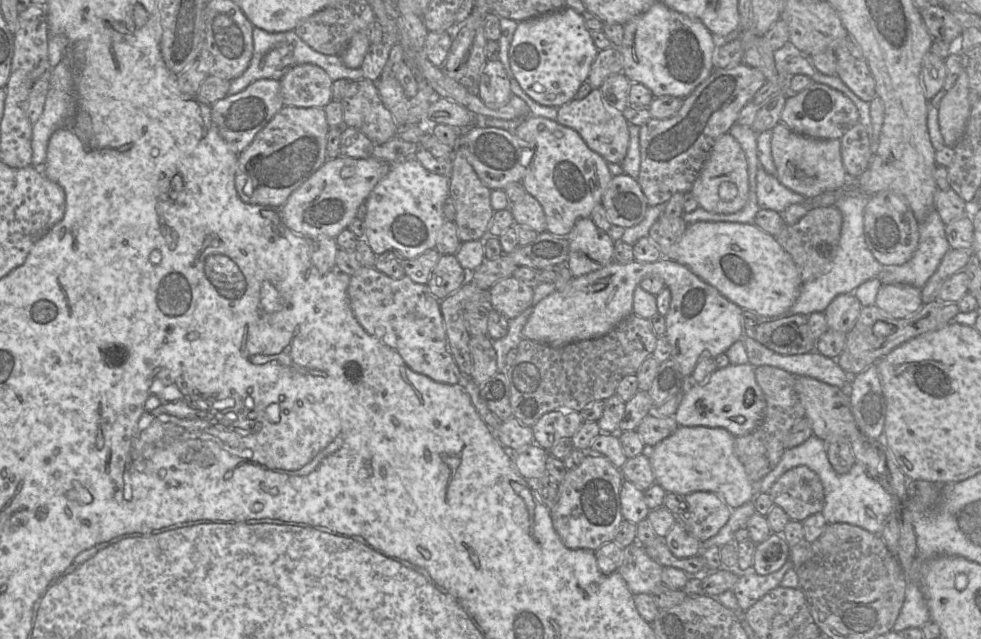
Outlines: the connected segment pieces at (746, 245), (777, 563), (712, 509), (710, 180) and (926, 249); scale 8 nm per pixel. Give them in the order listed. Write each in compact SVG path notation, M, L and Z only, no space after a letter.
M700 221L689 224L681 240L663 258L687 267L743 310L767 319L784 315L803 285L792 257L775 237L754 223Z
M771 533L769 537L756 544L753 557L753 571L768 575L778 571L789 559L790 546L782 534Z
M697 491L685 495L685 509L679 509L676 521L703 542L719 532L731 513L732 509L717 494Z
M729 132L714 142L693 183L691 193L699 207L711 213L732 214L745 206L749 194L747 160L740 144Z
M933 210L926 220L919 224L918 231L918 246L912 258L902 265L884 266L877 276L882 284L908 284L922 289L937 270L944 255L951 247L946 239L945 224L942 222L936 210Z

